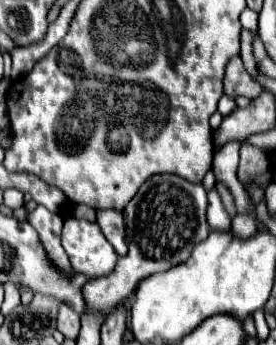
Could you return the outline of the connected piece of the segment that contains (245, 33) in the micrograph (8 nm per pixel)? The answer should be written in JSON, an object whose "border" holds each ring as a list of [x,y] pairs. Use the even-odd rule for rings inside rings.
{"border":[[[246,29],[241,30],[241,59],[247,72],[251,75],[252,79],[255,80],[257,75],[256,63],[253,56],[253,35]]]}

